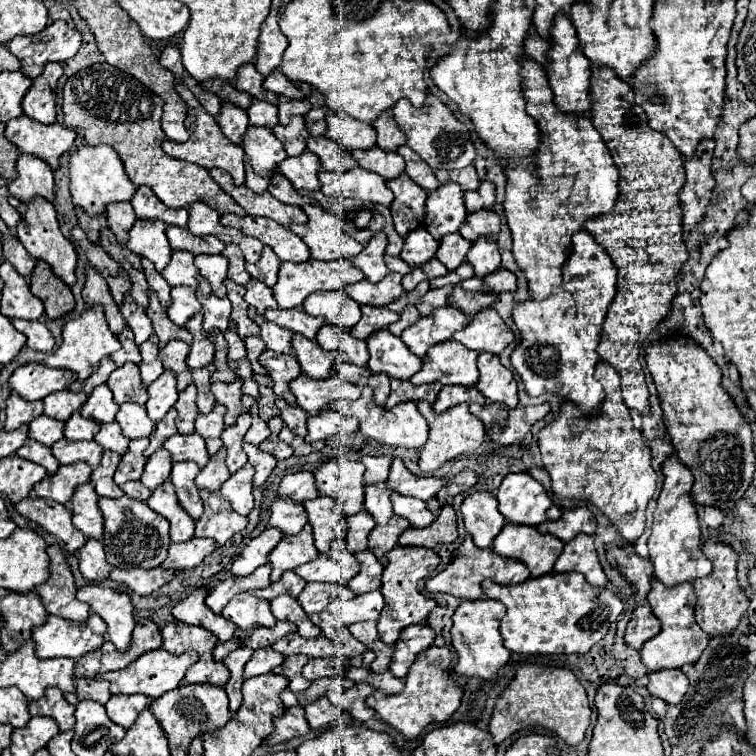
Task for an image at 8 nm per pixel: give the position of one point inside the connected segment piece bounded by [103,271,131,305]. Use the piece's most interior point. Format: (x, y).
(119, 285)

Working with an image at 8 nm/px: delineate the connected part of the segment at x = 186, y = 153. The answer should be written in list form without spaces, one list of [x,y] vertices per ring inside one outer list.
[[[177,83],[177,91],[179,91],[181,99],[185,99],[185,103],[187,103],[187,107],[189,107],[189,109],[187,109],[187,121],[185,121],[187,131],[189,131],[189,141],[185,141],[185,143],[175,143],[175,141],[169,141],[169,139],[167,139],[167,141],[161,143],[163,151],[165,151],[169,157],[183,159],[183,161],[201,165],[201,167],[205,167],[205,169],[219,167],[219,169],[227,171],[227,173],[233,177],[235,185],[245,185],[243,147],[231,143],[231,141],[223,135],[219,123],[217,123],[217,121],[215,121],[215,119],[201,107],[201,103],[195,99],[195,95],[193,95],[183,83]]]

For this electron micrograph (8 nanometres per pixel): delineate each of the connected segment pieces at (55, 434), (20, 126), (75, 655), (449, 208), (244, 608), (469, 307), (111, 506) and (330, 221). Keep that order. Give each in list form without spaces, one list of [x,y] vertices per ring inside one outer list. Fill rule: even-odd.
[[[41,415],[29,423],[29,439],[33,439],[33,441],[39,441],[39,443],[51,447],[61,437],[63,437],[63,423],[61,421]]]
[[[21,115],[7,123],[5,137],[23,153],[43,159],[51,169],[59,169],[59,159],[75,141],[75,131],[59,123],[43,125]]]
[[[49,615],[45,625],[33,629],[33,641],[37,647],[35,653],[39,659],[81,659],[85,653],[95,651],[105,643],[105,631],[107,625],[97,615],[91,615],[85,623]]]
[[[445,183],[429,193],[425,227],[437,241],[447,233],[457,233],[461,223],[465,223],[465,217],[467,209],[463,205],[463,191],[457,183]]]
[[[249,593],[235,595],[235,599],[227,603],[227,607],[223,609],[221,615],[225,619],[233,621],[239,629],[251,629],[255,625],[261,625],[261,627],[273,627],[275,625],[269,603],[257,599]]]
[[[457,285],[453,289],[449,305],[465,311],[465,315],[471,317],[471,315],[477,315],[477,311],[481,311],[481,309],[493,307],[495,301],[497,301],[495,293],[467,293],[461,289],[461,285]]]
[[[131,497],[121,499],[99,499],[99,509],[105,519],[105,535],[103,535],[103,547],[107,563],[119,569],[153,569],[161,565],[167,557],[169,549],[169,523],[161,515],[157,515],[153,509],[147,507],[145,501],[137,501]]]
[[[307,205],[303,211],[307,213],[309,221],[305,225],[291,225],[289,229],[307,243],[313,259],[333,261],[343,257],[349,259],[361,253],[363,245],[341,229],[339,217],[323,211],[319,205]]]

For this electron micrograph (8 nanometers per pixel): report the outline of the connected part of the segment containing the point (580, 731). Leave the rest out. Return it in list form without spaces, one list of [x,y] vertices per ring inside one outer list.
[[[525,665],[517,669],[511,685],[499,695],[489,733],[499,745],[507,737],[533,727],[543,727],[563,739],[569,747],[577,747],[591,723],[591,707],[583,685],[577,681],[573,671],[565,667],[543,667],[543,665]]]

